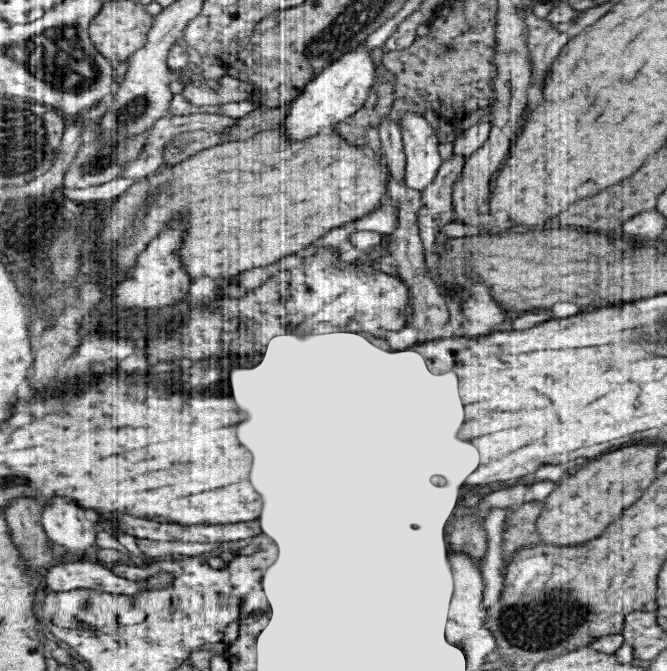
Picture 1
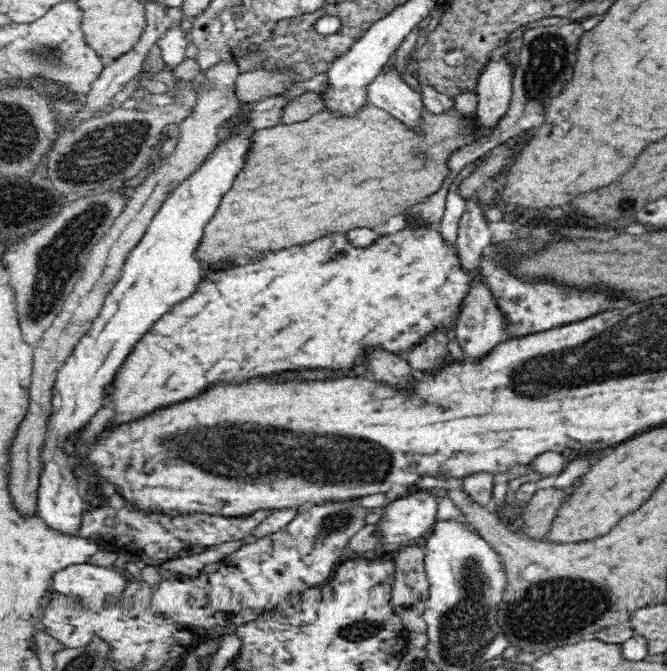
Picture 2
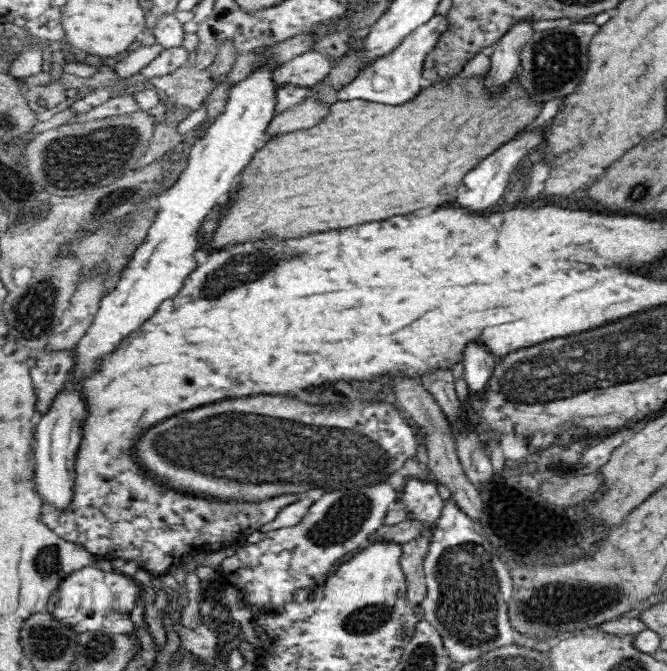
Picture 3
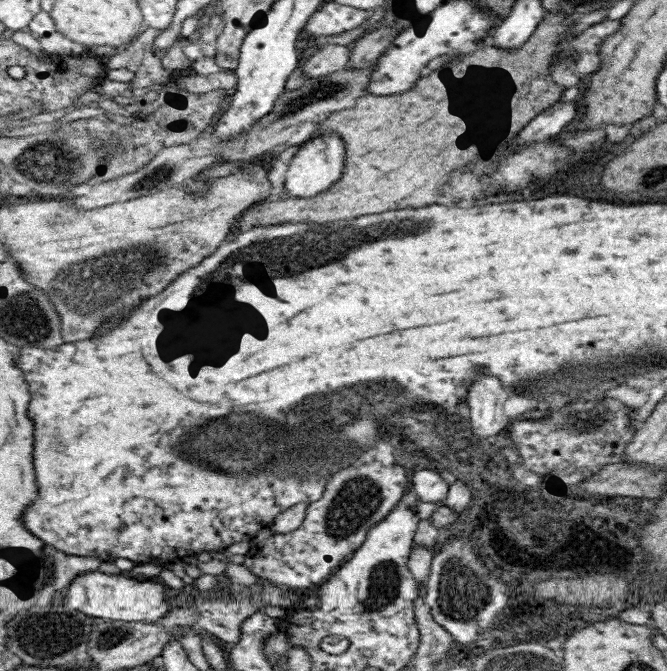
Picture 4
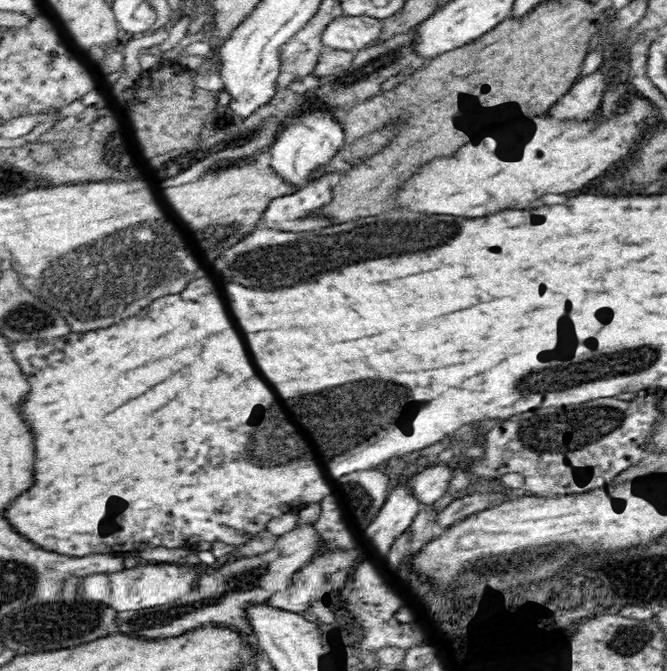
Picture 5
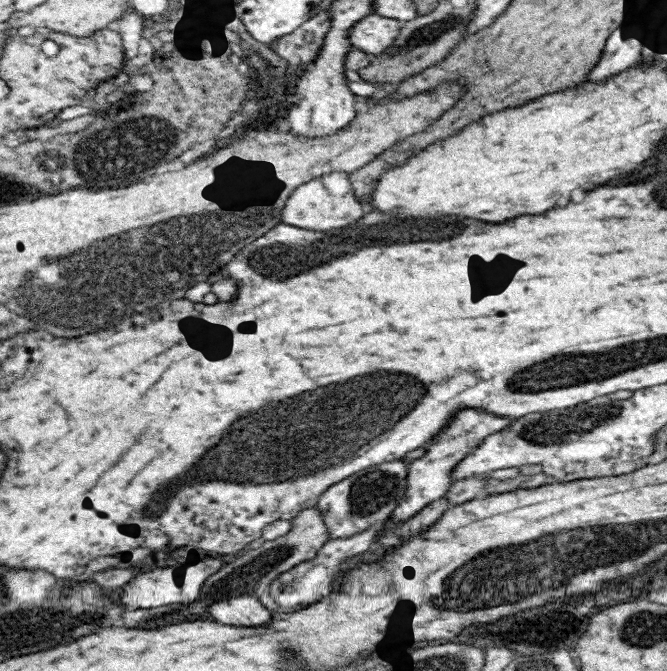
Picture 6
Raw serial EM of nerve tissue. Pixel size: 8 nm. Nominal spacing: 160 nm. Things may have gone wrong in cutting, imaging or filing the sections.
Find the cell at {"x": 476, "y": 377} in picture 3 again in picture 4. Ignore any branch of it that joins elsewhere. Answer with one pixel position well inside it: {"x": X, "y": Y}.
{"x": 485, "y": 407}

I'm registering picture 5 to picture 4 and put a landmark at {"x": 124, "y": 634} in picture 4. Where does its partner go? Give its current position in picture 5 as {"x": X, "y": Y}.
{"x": 134, "y": 628}

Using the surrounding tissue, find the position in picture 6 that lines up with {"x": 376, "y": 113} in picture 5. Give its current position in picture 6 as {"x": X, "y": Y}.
{"x": 383, "y": 108}

